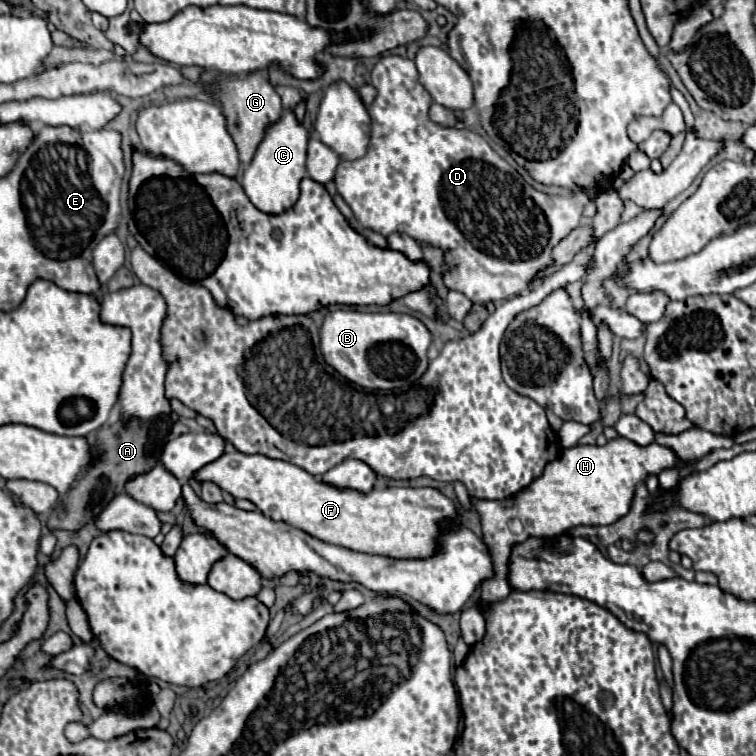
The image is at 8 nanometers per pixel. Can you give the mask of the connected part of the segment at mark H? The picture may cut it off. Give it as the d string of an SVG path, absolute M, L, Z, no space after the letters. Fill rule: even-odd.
M624 437L610 439L606 445L574 445L564 449L562 455L550 461L542 475L534 479L528 487L518 491L512 497L490 501L472 497L470 503L474 511L480 515L484 543L492 551L494 561L494 577L482 583L482 609L488 609L492 603L502 601L510 595L510 585L506 581L510 547L526 541L528 537L558 537L576 525L610 525L622 515L628 513L634 489L638 481L644 481L648 475L658 475L662 469L682 465L674 451L652 443L648 447L640 447ZM512 521L522 523L522 531L512 531Z

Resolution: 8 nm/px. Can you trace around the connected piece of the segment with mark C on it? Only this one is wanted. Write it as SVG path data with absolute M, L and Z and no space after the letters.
M282 109L278 121L270 123L264 131L264 137L252 157L244 167L240 185L244 187L248 199L264 213L284 213L300 197L300 181L306 177L306 143L308 131L298 123L294 111Z

